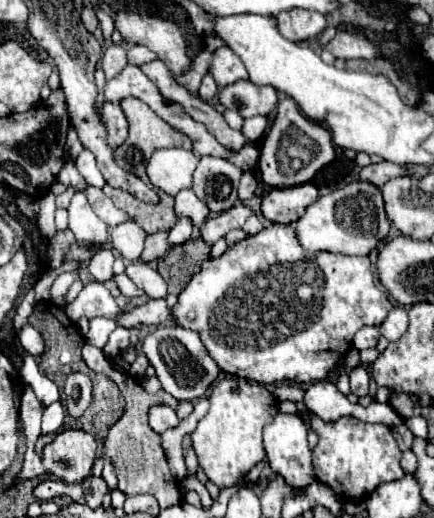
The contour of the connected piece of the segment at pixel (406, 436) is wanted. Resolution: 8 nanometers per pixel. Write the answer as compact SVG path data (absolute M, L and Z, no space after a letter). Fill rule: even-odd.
M405 424L392 428L392 434L402 451L411 449L414 435Z

